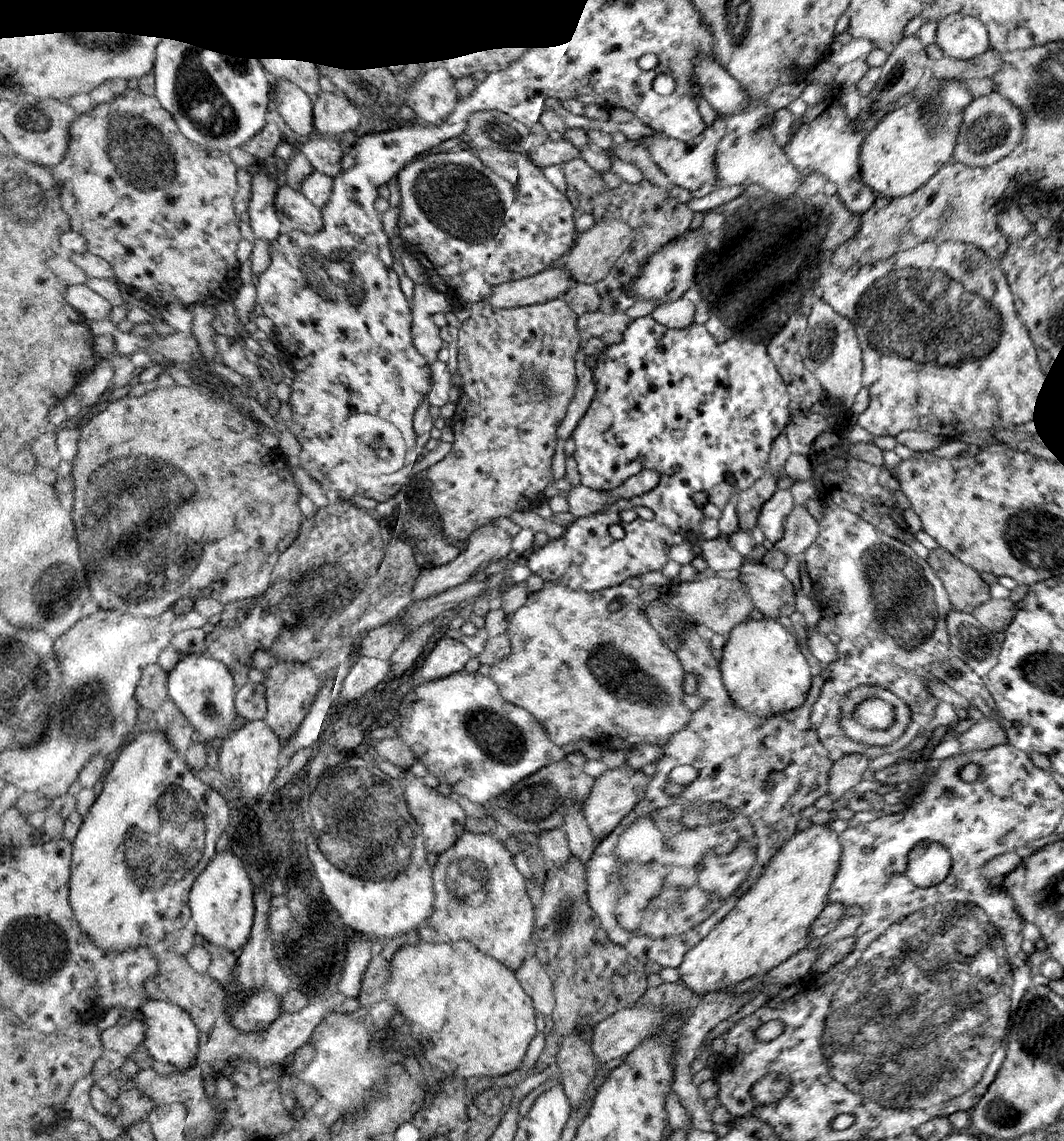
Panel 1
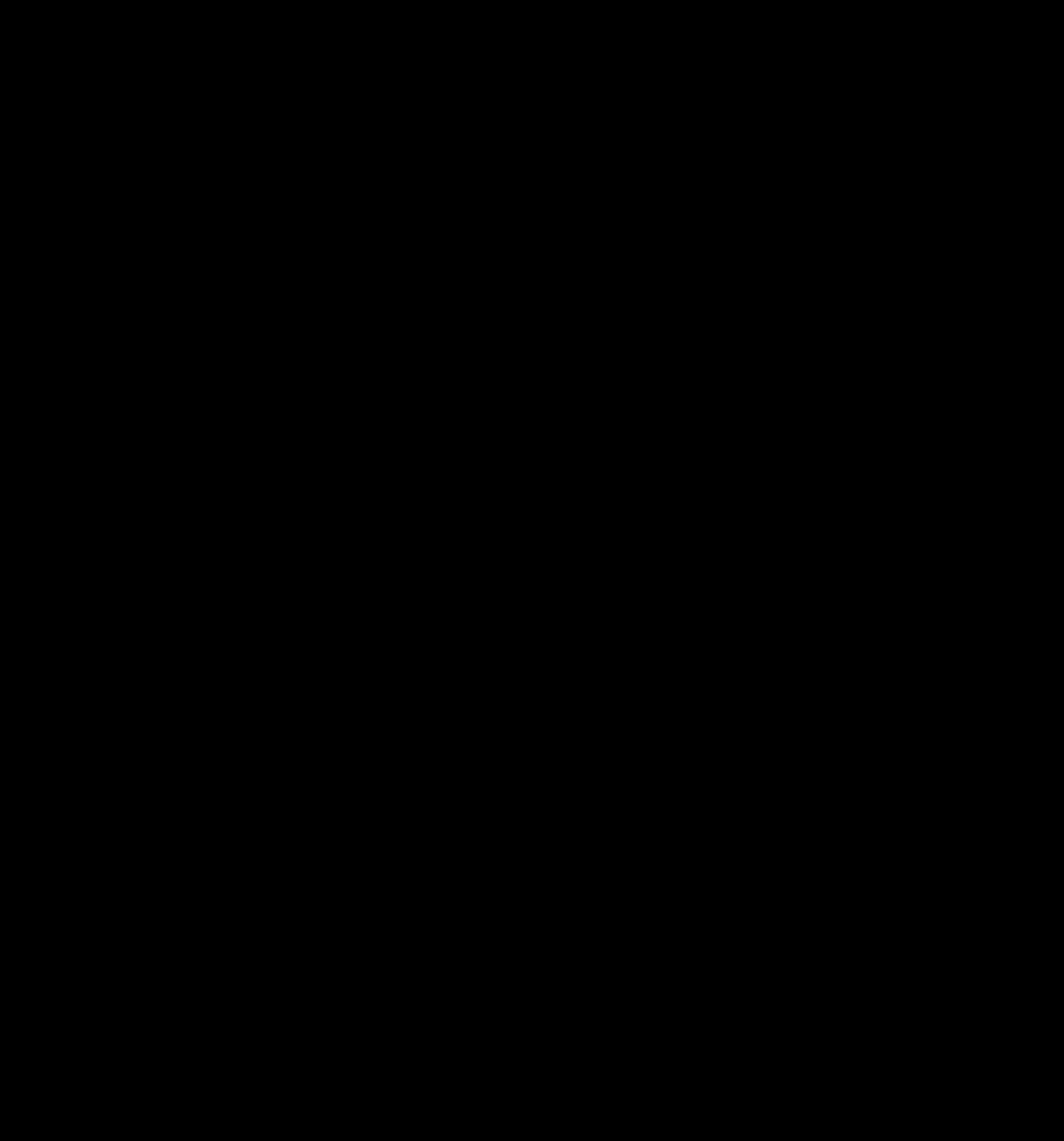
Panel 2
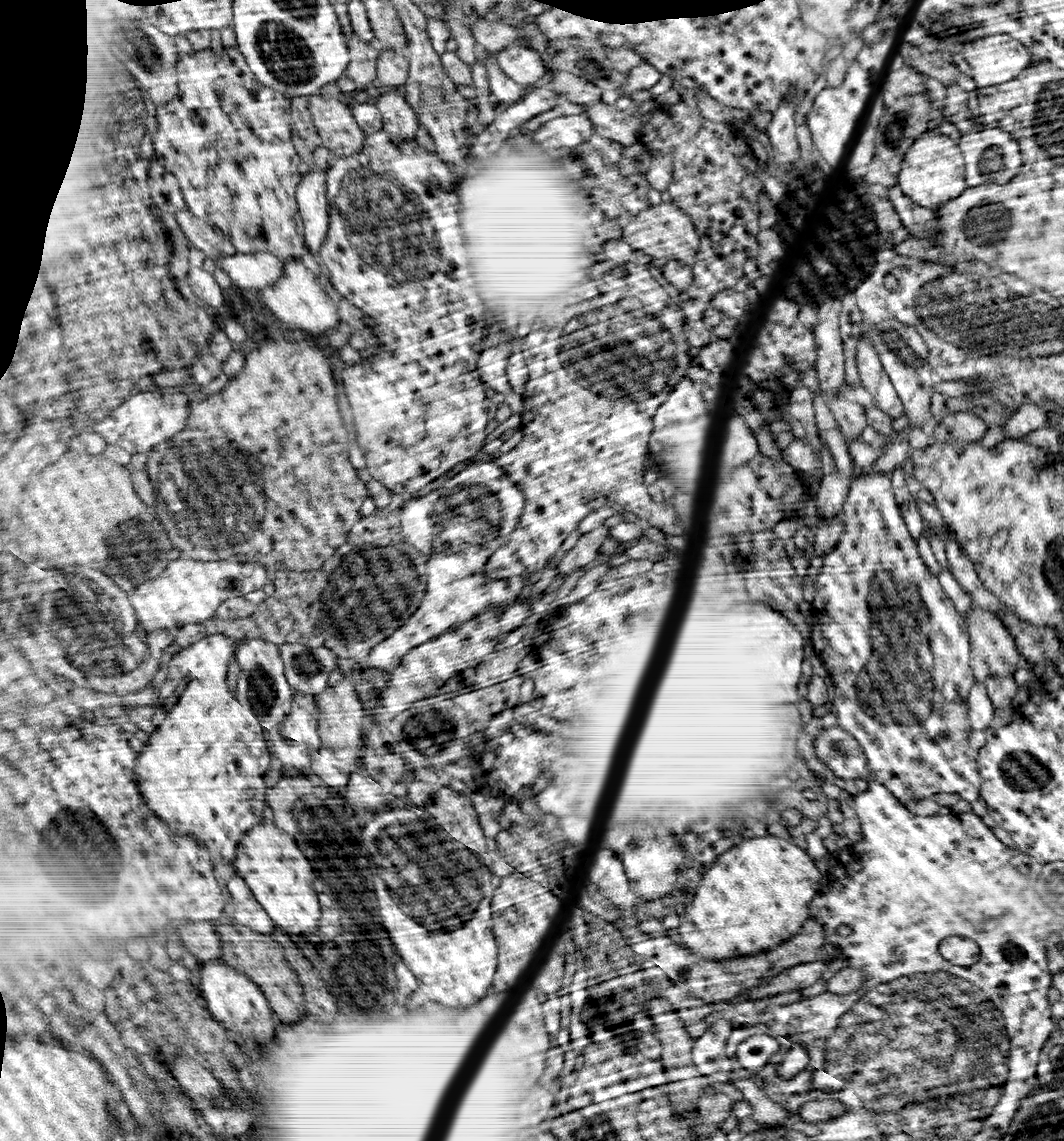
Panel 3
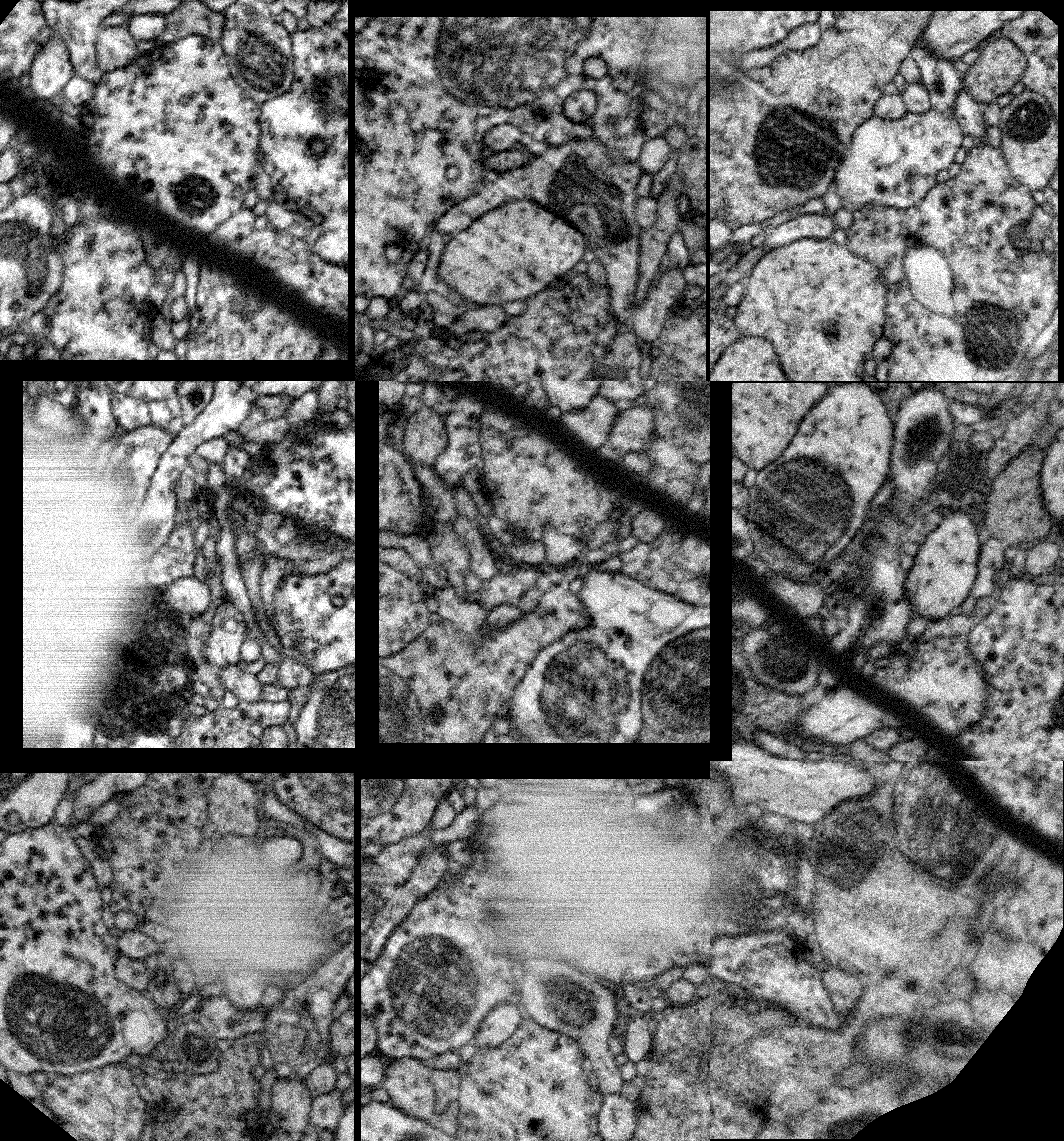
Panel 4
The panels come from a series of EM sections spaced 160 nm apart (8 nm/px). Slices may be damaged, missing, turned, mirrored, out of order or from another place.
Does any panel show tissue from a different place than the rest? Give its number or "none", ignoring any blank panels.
none

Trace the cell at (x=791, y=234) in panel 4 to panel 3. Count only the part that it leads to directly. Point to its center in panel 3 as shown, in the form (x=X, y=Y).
(x=538, y=1105)

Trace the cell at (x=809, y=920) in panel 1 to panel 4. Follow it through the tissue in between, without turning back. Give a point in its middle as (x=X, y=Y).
(x=512, y=250)

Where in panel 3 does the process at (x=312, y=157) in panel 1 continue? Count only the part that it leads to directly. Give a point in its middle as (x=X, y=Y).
(x=400, y=119)

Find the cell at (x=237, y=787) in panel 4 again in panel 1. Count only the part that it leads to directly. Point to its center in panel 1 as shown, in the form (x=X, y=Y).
(x=591, y=261)

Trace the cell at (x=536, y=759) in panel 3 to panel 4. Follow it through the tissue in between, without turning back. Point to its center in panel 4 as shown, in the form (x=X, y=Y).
(x=632, y=430)

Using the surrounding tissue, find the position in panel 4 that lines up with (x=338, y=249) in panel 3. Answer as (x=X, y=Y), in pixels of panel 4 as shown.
(x=491, y=1000)

